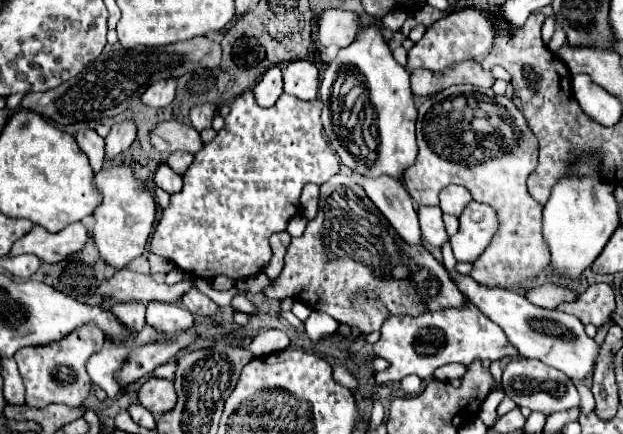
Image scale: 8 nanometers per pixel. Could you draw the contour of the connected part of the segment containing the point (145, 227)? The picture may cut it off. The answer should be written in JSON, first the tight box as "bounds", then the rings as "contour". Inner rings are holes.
{"bounds":[94,165,156,269],"contour":[[[112,165],[94,175],[94,187],[102,195],[102,203],[94,211],[94,241],[100,257],[114,269],[126,267],[132,259],[144,255],[152,225],[156,219],[156,201],[146,185],[132,177],[132,171],[122,165]]]}

